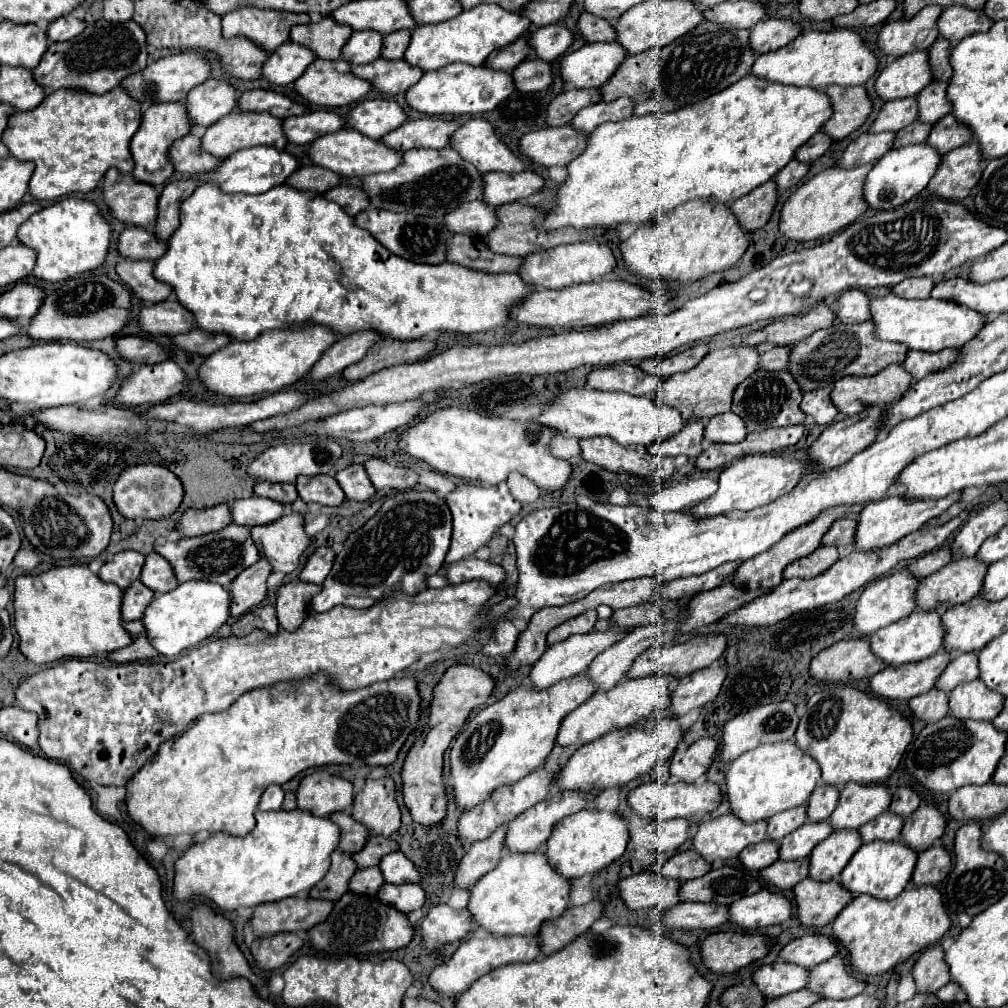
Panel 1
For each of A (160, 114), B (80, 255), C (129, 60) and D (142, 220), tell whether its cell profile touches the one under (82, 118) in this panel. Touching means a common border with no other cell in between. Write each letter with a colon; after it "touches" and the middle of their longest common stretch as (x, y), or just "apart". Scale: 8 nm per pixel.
A: touches (131, 140)
B: touches (64, 196)
C: touches (83, 90)
D: touches (117, 169)

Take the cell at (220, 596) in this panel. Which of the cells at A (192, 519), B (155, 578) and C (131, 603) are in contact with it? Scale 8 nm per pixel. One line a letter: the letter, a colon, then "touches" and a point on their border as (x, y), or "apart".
A: apart
B: touches (167, 591)
C: touches (148, 605)

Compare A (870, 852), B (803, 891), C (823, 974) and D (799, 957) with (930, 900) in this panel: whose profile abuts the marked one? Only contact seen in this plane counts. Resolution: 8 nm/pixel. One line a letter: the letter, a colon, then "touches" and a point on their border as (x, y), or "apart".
A: touches (881, 899)
B: touches (842, 909)
C: touches (850, 968)
D: touches (836, 943)

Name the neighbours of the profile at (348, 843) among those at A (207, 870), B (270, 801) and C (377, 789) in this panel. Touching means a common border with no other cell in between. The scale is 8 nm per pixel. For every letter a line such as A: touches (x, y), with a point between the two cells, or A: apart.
A: touches (339, 830)
B: apart
C: touches (359, 823)

